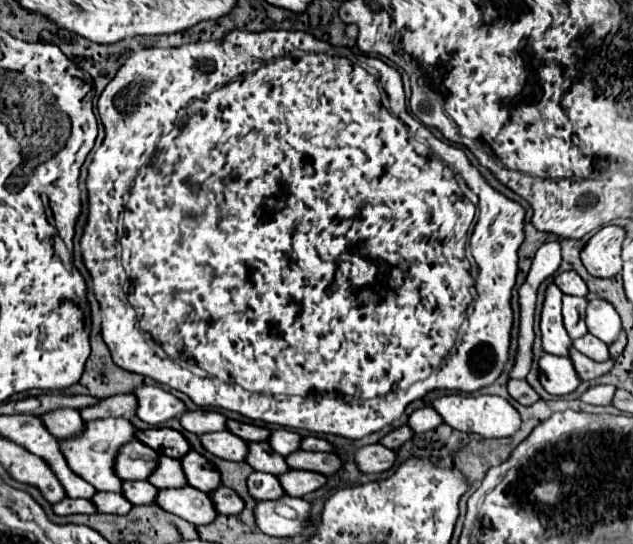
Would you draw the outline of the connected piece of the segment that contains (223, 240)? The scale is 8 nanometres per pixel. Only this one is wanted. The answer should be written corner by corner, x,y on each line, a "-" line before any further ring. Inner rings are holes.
268,29
268,31
260,31
260,33
250,33
250,31
232,31
232,33
230,33
230,35
226,35
226,37
224,37
224,39
222,39
222,41
206,41
206,43
202,43
202,41
198,41
198,43
188,43
188,45
182,45
182,47
168,47
168,49
162,49
162,47
146,47
146,49
138,49
138,51
134,51
134,52
133,52
133,53
131,53
131,54
130,54
130,55
129,55
129,56
128,56
128,58
127,58
127,59
126,59
126,60
125,60
125,62
124,62
124,65
122,65
122,67
120,67
120,69
118,69
118,73
116,73
116,75
114,75
114,79
112,79
112,80
111,80
111,81
110,81
110,83
108,83
108,85
106,85
106,89
104,89
104,91
102,91
102,95
100,95
100,99
98,99
98,111
100,111
100,119
102,119
102,123
104,123
104,129
106,129
106,137
104,137
104,143
102,143
102,147
100,147
100,149
98,149
98,151
96,151
96,153
94,153
94,161
92,161
92,165
90,165
90,167
88,167
88,177
87,177
87,179
86,179
86,188
87,188
87,191
88,191
88,199
89,199
89,215
88,215
88,220
87,220
87,224
86,224
86,226
85,226
85,229
84,229
84,233
83,233
83,235
82,235
82,238
81,238
81,240
80,240
80,247
81,247
81,254
82,254
82,258
83,258
83,263
84,263
84,265
86,265
86,269
87,269
87,271
90,271
90,275
92,275
92,281
94,281
94,293
96,293
96,299
98,299
98,303
100,303
100,307
102,307
102,337
104,337
104,341
106,341
106,343
108,343
108,349
110,349
110,353
112,353
112,359
114,359
114,363
116,363
116,365
118,365
118,367
124,367
124,369
126,369
126,371
132,371
132,373
140,373
140,375
144,375
144,377
150,377
150,379
154,379
154,381
158,381
158,383
162,383
162,385
168,385
168,387
172,387
172,389
178,389
178,391
182,391
182,393
186,393
186,395
188,395
188,397
190,397
190,399
192,399
192,401
194,401
194,403
196,403
196,405
200,405
200,407
220,407
220,409
228,409
228,411
236,411
236,413
240,413
240,415
244,415
244,417
248,417
248,419
251,419
251,420
252,420
252,421
255,421
255,420
260,420
260,421
263,421
263,422
265,422
265,423
266,423
266,424
276,424
276,425
282,425
282,427
292,427
292,429
306,429
306,431
312,431
312,433
332,433
332,435
340,435
340,437
348,437
348,439
362,439
362,437
366,437
366,435
370,435
370,433
374,433
374,431
380,431
380,429
382,429
382,427
386,427
386,425
390,425
390,423
392,423
392,421
396,421
396,419
400,419
400,417
402,417
402,413
404,413
404,409
406,409
406,405
408,405
408,403
412,403
412,401
414,401
414,399
418,399
418,397
422,397
422,389
420,389
420,387
412,387
412,385
414,385
414,383
418,383
418,381
424,381
424,379
428,379
428,377
430,377
430,375
432,375
432,373
434,373
434,371
436,371
436,369
440,369
440,371
436,371
436,375
434,375
434,387
426,387
426,393
428,393
428,391
434,391
434,389
448,389
448,391
460,391
460,393
474,393
474,391
478,391
478,389
484,389
484,387
486,387
486,385
492,385
492,383
494,383
494,381
496,381
496,379
498,379
498,377
500,377
500,375
502,375
502,371
504,371
504,367
506,367
506,363
508,363
508,357
510,357
510,333
512,333
512,317
514,317
514,315
512,315
512,305
510,305
510,299
512,299
512,287
514,287
514,283
516,283
516,273
518,273
518,247
520,247
520,245
522,245
522,241
524,241
524,217
526,217
526,209
524,209
524,207
522,207
522,205
520,205
520,203
516,203
516,201
512,201
512,199
508,199
508,197
506,197
506,195
504,195
504,193
500,193
500,191
496,191
496,189
494,189
494,187
492,187
492,185
490,185
490,183
488,183
488,181
486,181
486,179
484,179
484,177
482,177
482,173
480,173
480,171
478,171
478,169
476,169
476,167
474,167
474,165
472,165
472,163
470,163
470,159
468,159
468,157
466,157
466,153
464,153
464,151
462,151
462,149
458,149
458,147
454,147
454,145
450,145
450,143
444,143
444,141
438,141
438,139
436,139
436,137
434,137
434,135
432,135
432,133
430,133
430,131
428,131
428,129
426,129
426,127
424,127
424,125
422,125
422,123
420,123
420,121
416,121
416,119
414,119
414,117
410,117
410,115
408,115
408,111
406,111
406,103
405,103
405,100
406,100
406,98
405,98
405,92
404,92
404,87
403,87
403,83
402,83
402,79
401,79
401,75
400,75
400,74
399,74
399,72
398,72
398,71
397,71
397,70
396,70
396,69
395,69
395,68
393,68
393,67
391,67
391,66
390,66
390,65
387,65
387,64
386,64
386,63
384,63
384,61
381,61
381,60
380,60
380,59
376,59
376,57
364,57
364,55
358,55
358,57
356,57
356,59
358,59
358,61
364,61
364,63
366,63
366,65
370,65
370,67
374,67
374,69
376,69
376,71
378,71
378,79
380,79
380,83
382,83
382,85
384,85
384,91
386,91
386,93
388,93
388,99
390,99
390,111
388,111
388,109
386,109
386,107
384,107
384,105
382,105
382,101
380,101
380,89
378,89
378,79
376,79
376,77
374,77
374,75
372,75
372,73
368,73
368,71
366,71
366,69
364,69
364,67
360,67
360,65
358,65
358,63
354,63
354,61
350,61
350,59
346,59
346,57
344,57
344,55
342,55
342,53
340,53
340,49
334,49
334,47
332,47
332,45
330,45
330,43
328,43
328,41
322,41
322,39
316,39
316,37
314,37
314,35
308,35
308,33
306,33
306,31
284,31
284,29
278,29
278,31
276,31
276,29
-
210,85
216,85
216,87
218,87
218,89
214,89
214,91
212,91
212,89
210,89
-
452,171
456,171
456,173
458,173
458,175
460,175
460,177
462,177
462,179
464,179
464,181
466,181
466,183
468,183
468,187
472,187
472,189
474,189
474,191
478,191
478,197
480,197
480,205
478,205
478,213
480,213
480,215
478,215
478,223
476,223
476,227
474,227
474,233
472,233
472,239
470,239
470,240
469,240
469,245
470,245
470,246
469,246
469,247
470,247
470,251
472,251
472,257
474,257
474,261
475,261
475,262
476,262
476,266
475,266
475,268
471,268
471,275
472,275
472,277
473,277
473,279
474,279
474,280
475,280
475,283
474,283
474,281
472,281
472,277
470,277
470,263
468,263
468,259
466,259
466,255
464,255
464,247
466,247
466,241
468,241
468,229
470,229
470,225
472,225
472,219
474,219
474,213
476,213
476,205
474,205
474,203
470,203
470,201
468,201
468,199
466,199
466,197
464,197
464,195
462,195
462,191
460,191
460,183
458,183
458,181
456,181
456,179
455,179
455,175
454,175
454,173
452,173
-
126,193
130,193
130,199
128,199
128,201
124,201
124,195
126,195
-
116,243
120,243
120,247
122,247
122,255
120,255
120,263
118,263
118,251
116,251
-
101,245
102,245
102,246
103,246
103,247
104,247
104,249
106,249
106,250
108,250
108,251
107,251
107,252
108,252
108,254
110,254
110,255
106,255
106,253
102,253
102,251
101,251
-
472,283
474,283
474,287
475,287
475,288
476,288
476,291
478,291
478,297
476,297
476,303
474,303
474,309
472,309
472,310
470,310
470,311
469,311
469,312
470,312
470,313
468,313
468,314
469,314
469,315
468,315
468,318
467,318
467,320
466,320
466,322
465,322
465,323
464,323
464,319
466,319
466,309
468,309
468,305
470,305
470,301
472,301
472,295
470,295
470,287
472,287

